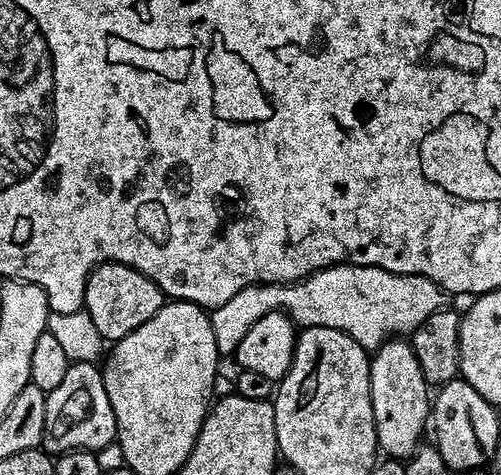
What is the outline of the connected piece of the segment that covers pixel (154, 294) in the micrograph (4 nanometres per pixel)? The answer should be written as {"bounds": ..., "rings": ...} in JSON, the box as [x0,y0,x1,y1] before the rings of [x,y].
{"bounds":[84,262,164,344],"rings":[[[102,262],[88,276],[86,281],[86,301],[84,309],[88,312],[88,316],[92,316],[100,336],[110,344],[119,342],[124,336],[128,336],[128,332],[132,332],[136,328],[140,328],[140,324],[144,324],[144,320],[152,320],[152,316],[156,316],[156,312],[160,312],[160,308],[164,305],[164,295],[162,290],[148,276],[144,276],[138,270],[133,270],[130,266],[125,266],[119,262]]]}

